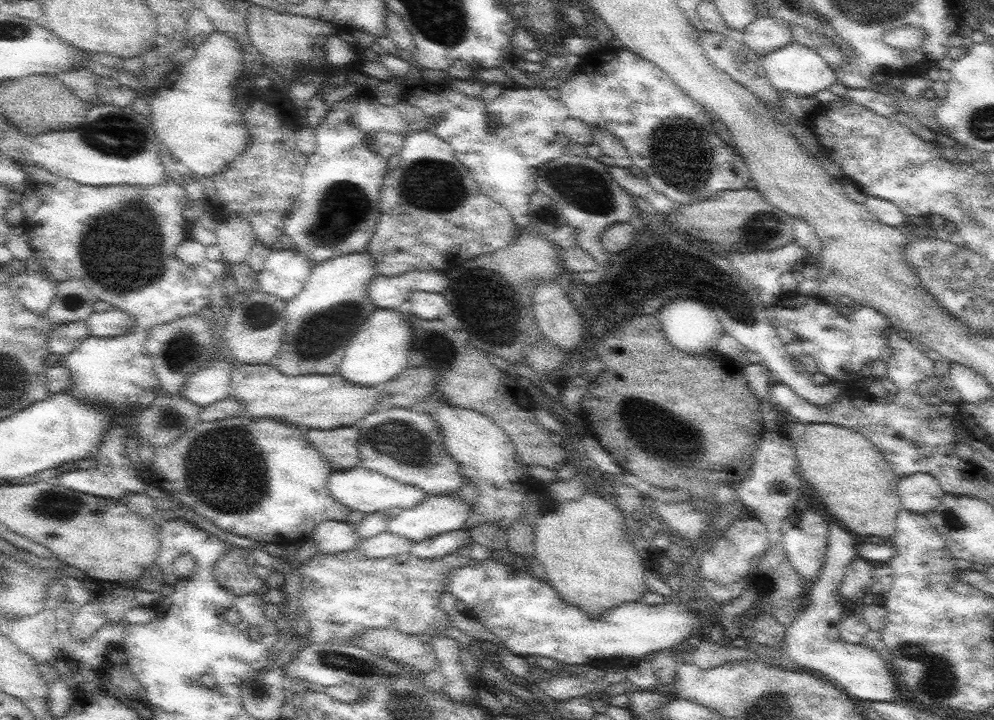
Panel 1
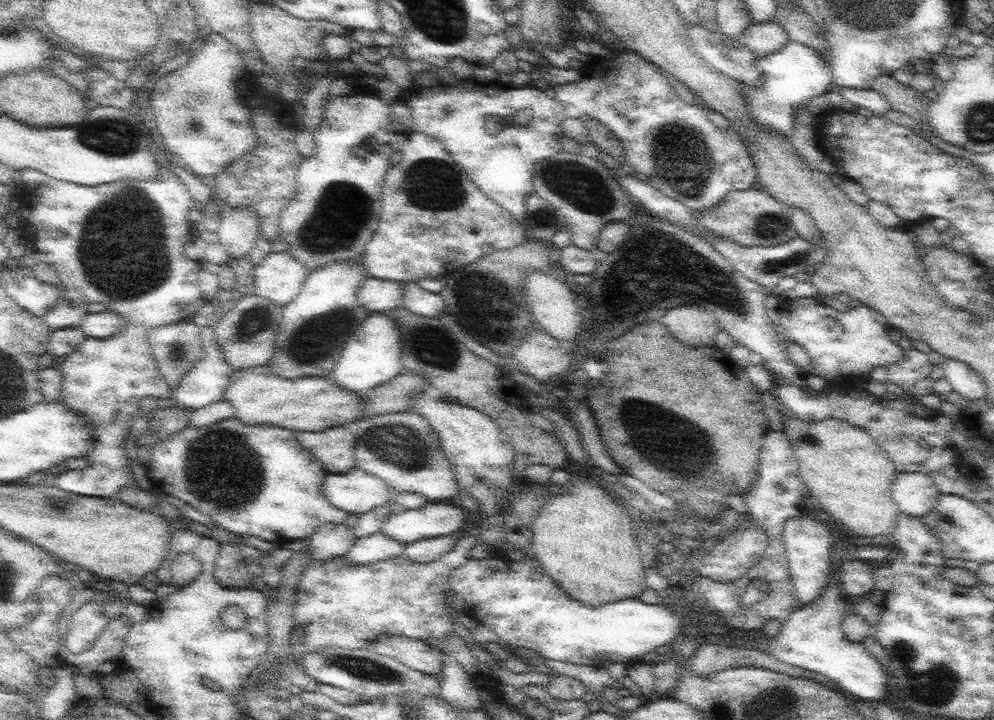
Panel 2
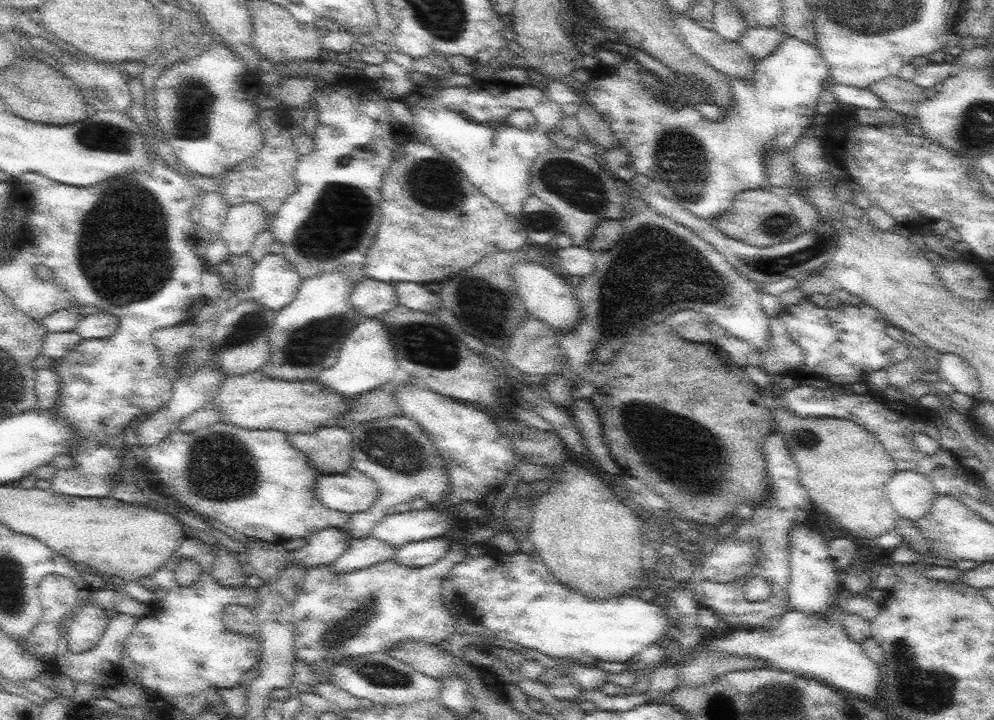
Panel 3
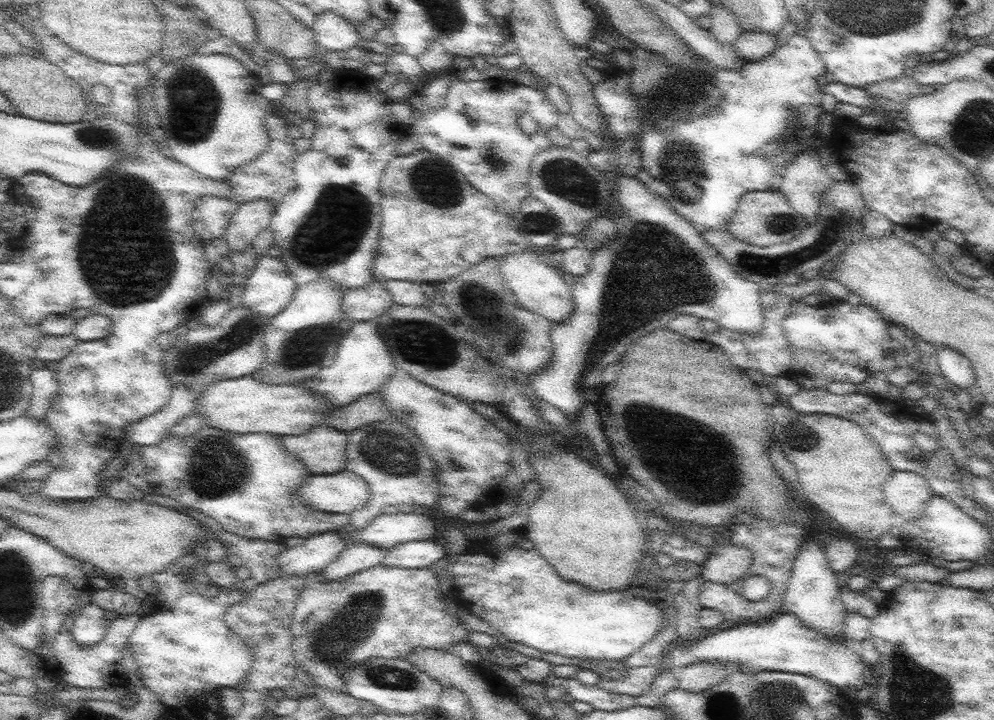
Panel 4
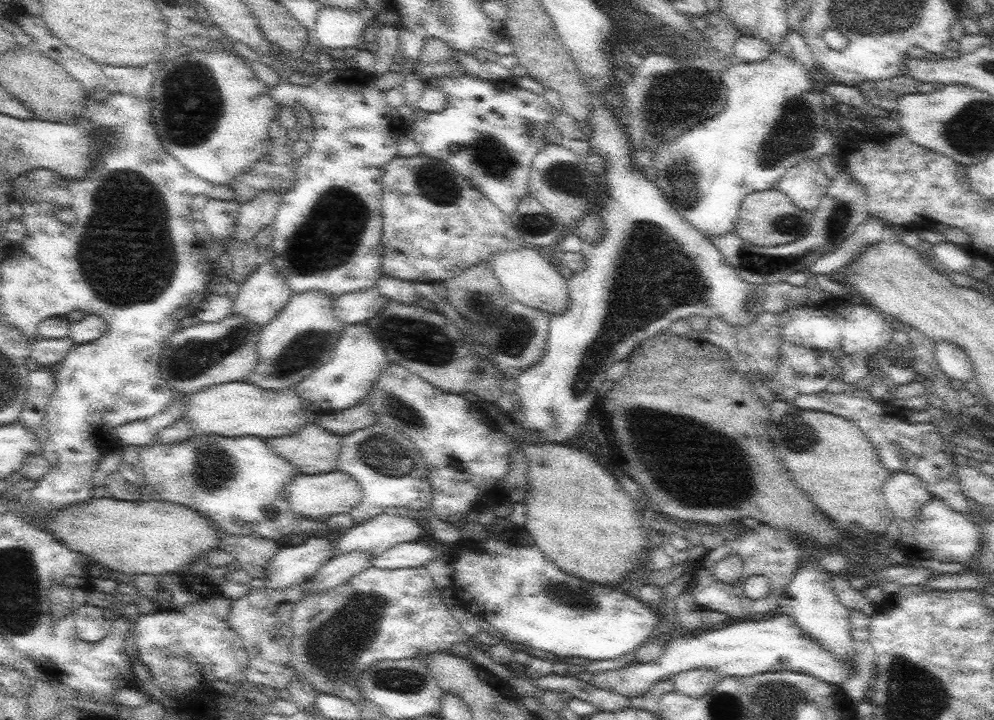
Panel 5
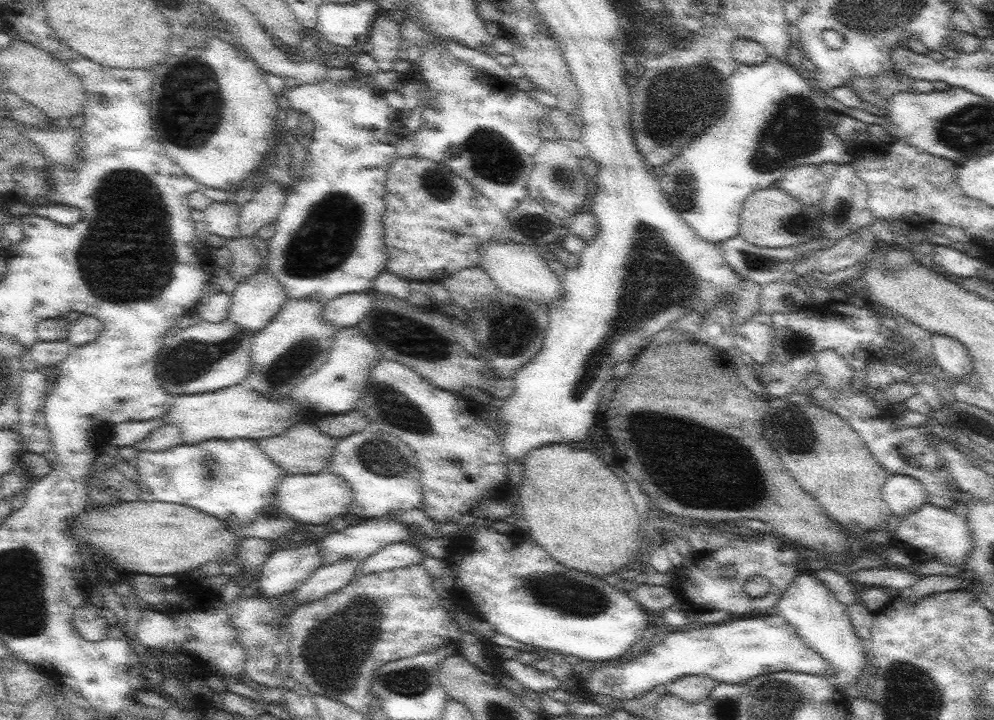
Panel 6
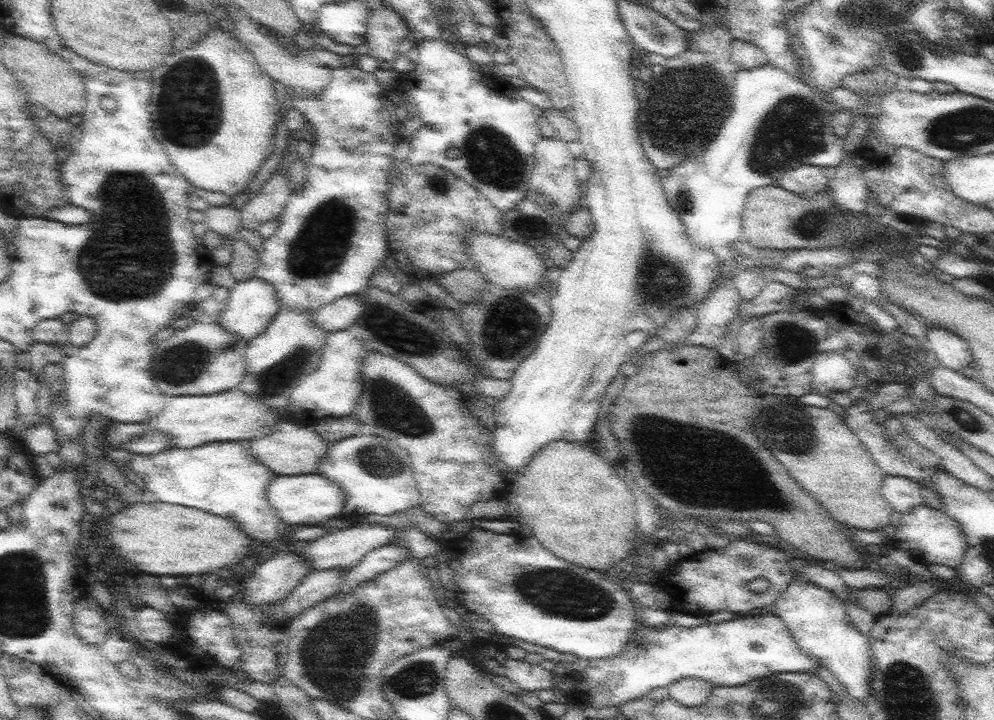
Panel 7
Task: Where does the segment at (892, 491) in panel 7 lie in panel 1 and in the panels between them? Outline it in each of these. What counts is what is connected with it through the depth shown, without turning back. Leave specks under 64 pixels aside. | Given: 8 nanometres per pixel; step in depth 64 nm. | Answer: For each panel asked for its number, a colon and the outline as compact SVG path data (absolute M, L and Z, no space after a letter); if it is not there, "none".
1: M911 474L903 476L897 482L897 496L903 510L911 514L929 514L935 510L943 498L943 490L939 482L931 474Z
2: M923 472L897 474L889 492L897 510L911 518L923 518L935 508L937 498L941 496L933 478Z
3: M897 472L885 484L885 494L893 512L907 522L923 518L939 496L933 482L919 472Z
4: M895 472L883 486L883 498L895 514L909 522L925 514L925 506L933 498L933 490L929 488L927 478L915 472Z
5: M897 472L885 482L883 498L895 520L907 522L921 514L921 508L931 502L927 484L919 476L907 472Z
6: M889 476L881 488L881 494L883 494L883 502L899 518L913 514L915 510L927 504L925 486L911 476Z

